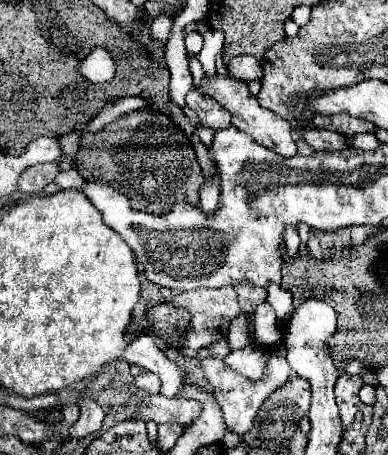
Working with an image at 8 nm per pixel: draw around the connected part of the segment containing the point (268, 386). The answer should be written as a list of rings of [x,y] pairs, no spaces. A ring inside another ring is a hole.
[[[271,357],[269,363],[267,363],[267,373],[261,381],[257,383],[251,383],[247,381],[245,377],[239,377],[237,373],[231,373],[223,367],[223,361],[221,359],[203,359],[201,361],[203,365],[203,371],[205,371],[205,377],[207,381],[213,385],[213,393],[223,409],[223,415],[225,415],[225,423],[229,427],[229,431],[237,433],[237,435],[245,435],[249,433],[255,425],[255,415],[257,411],[261,409],[263,401],[277,389],[277,387],[283,387],[287,383],[287,377],[293,377],[293,371],[289,369],[287,361],[285,359],[279,359],[279,357]]]

